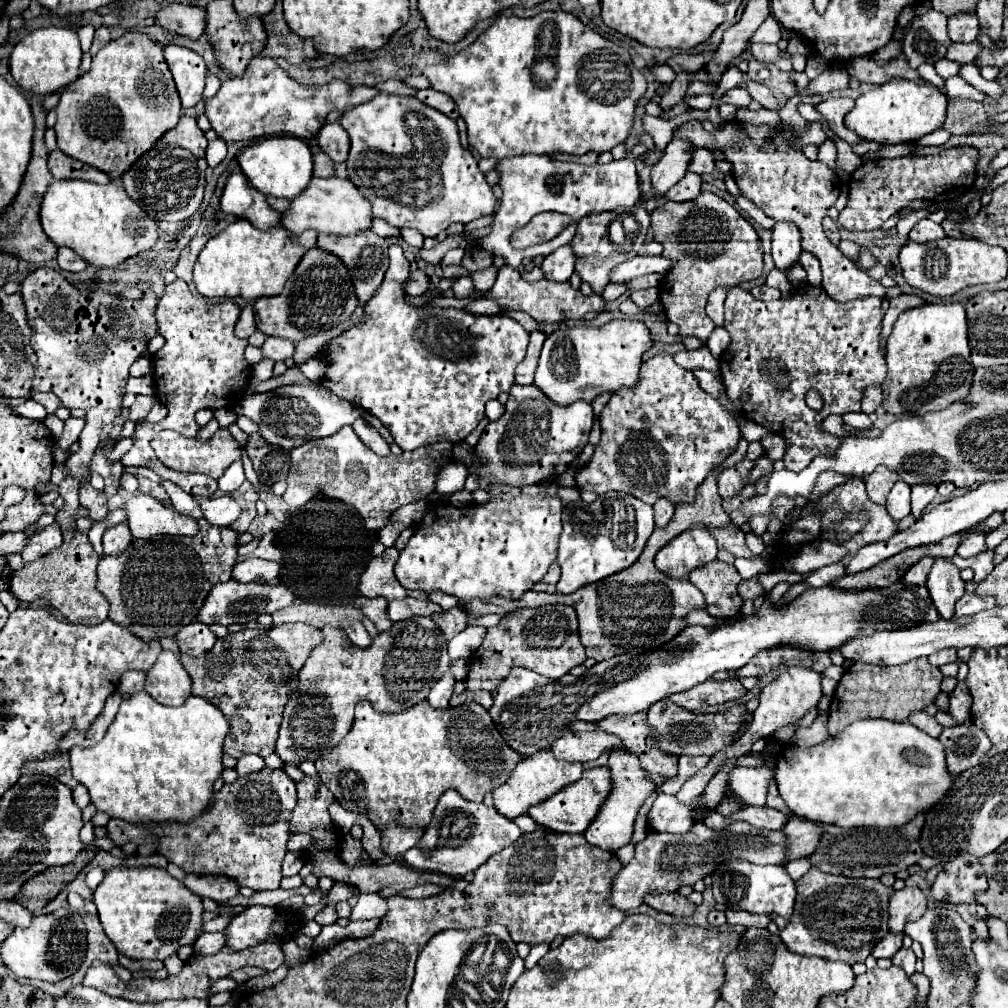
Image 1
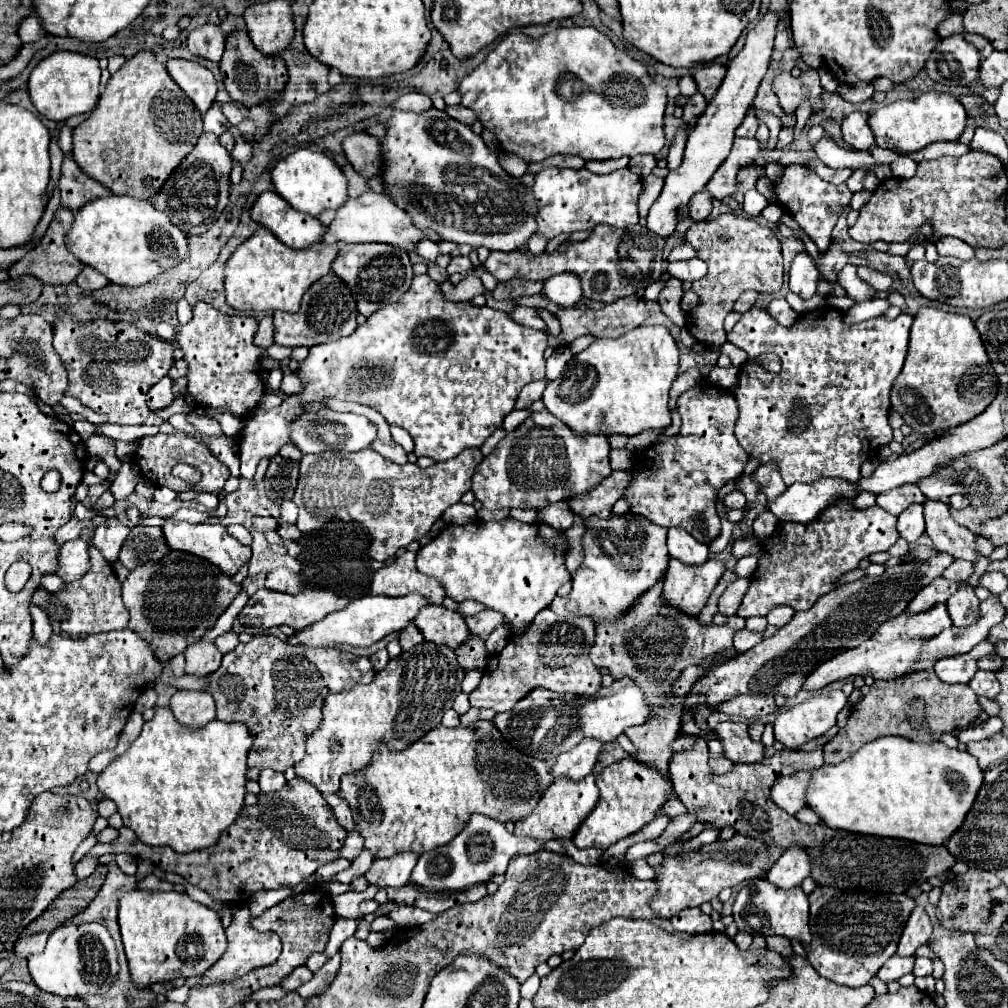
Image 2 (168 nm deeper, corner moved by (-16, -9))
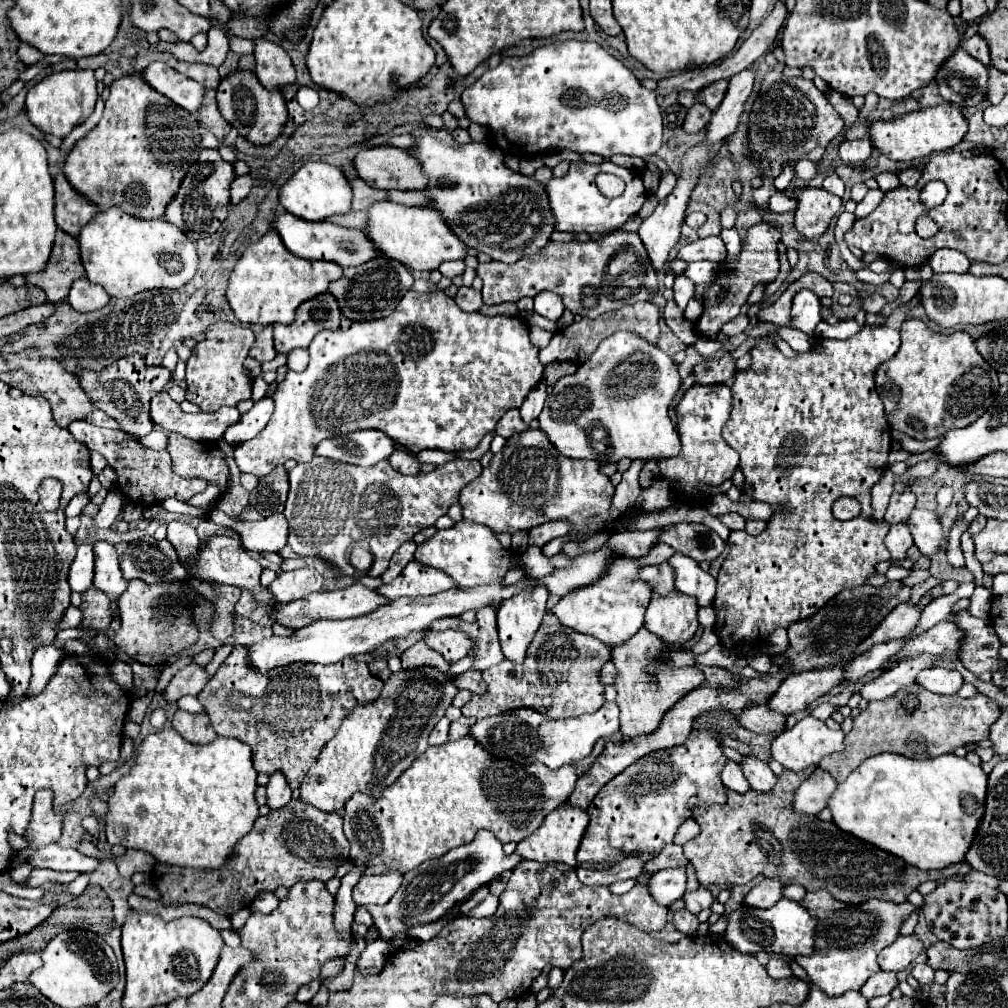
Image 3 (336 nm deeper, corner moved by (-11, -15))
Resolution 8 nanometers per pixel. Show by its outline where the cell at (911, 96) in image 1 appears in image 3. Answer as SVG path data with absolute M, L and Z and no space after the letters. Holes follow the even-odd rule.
M951 103L919 109L919 111L901 115L901 117L893 117L889 121L875 121L869 127L873 147L879 153L887 155L889 159L905 161L905 163L927 157L931 153L953 149L965 137L965 133L967 133L967 121L961 115L961 107L951 105Z

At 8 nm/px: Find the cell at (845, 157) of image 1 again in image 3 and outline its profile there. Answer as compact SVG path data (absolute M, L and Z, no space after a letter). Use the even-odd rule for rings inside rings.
M831 173L831 175L829 175L829 181L823 181L823 185L825 185L833 195L843 197L843 181L841 181L841 177L839 177L837 173Z

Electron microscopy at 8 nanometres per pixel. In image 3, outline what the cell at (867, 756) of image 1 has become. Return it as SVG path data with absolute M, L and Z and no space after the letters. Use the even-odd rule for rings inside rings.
M879 753L865 759L843 783L837 783L835 793L827 801L827 809L839 829L899 855L903 861L919 869L937 869L963 861L967 847L975 835L975 827L983 817L983 803L987 793L987 775L979 765L971 765L965 757L945 753L935 759L915 761L895 753Z

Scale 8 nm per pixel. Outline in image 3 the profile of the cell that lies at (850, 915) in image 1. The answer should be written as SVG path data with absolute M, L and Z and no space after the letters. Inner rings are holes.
M827 891L807 893L801 899L801 905L817 919L815 953L809 957L795 957L795 961L827 995L843 995L849 989L859 991L863 983L877 973L879 951L899 937L901 925L915 909L907 901L889 903L883 899L869 899L859 905L849 905L833 899Z

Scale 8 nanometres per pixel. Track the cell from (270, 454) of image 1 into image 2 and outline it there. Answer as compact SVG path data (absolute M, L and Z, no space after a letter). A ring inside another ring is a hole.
M284 457L270 459L268 471L264 475L266 495L274 503L284 503L292 499L298 481L298 461L290 461Z

